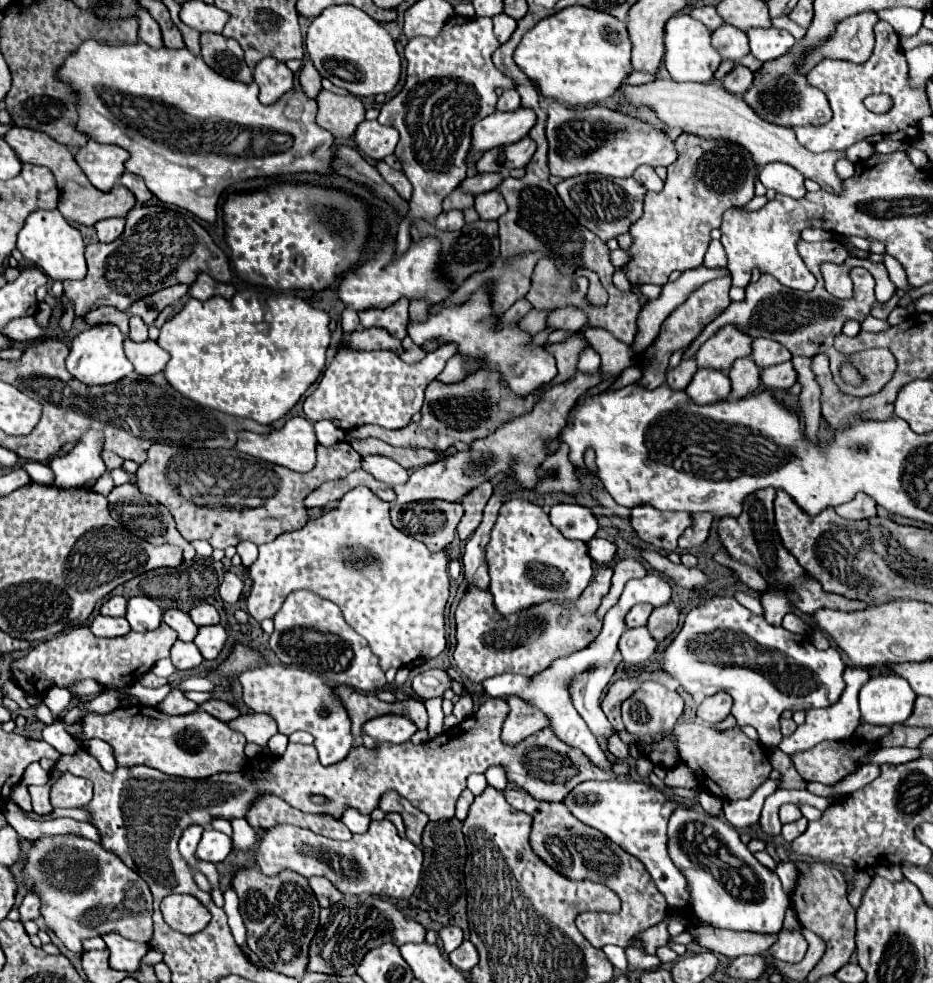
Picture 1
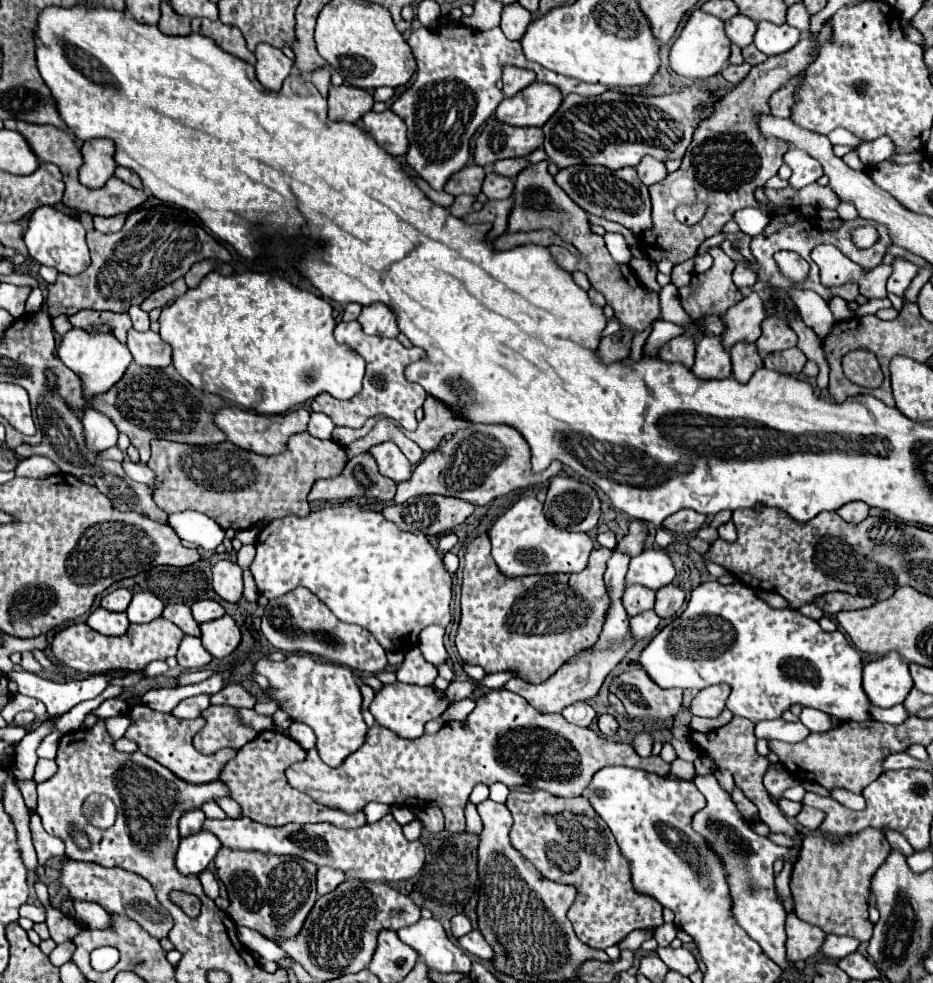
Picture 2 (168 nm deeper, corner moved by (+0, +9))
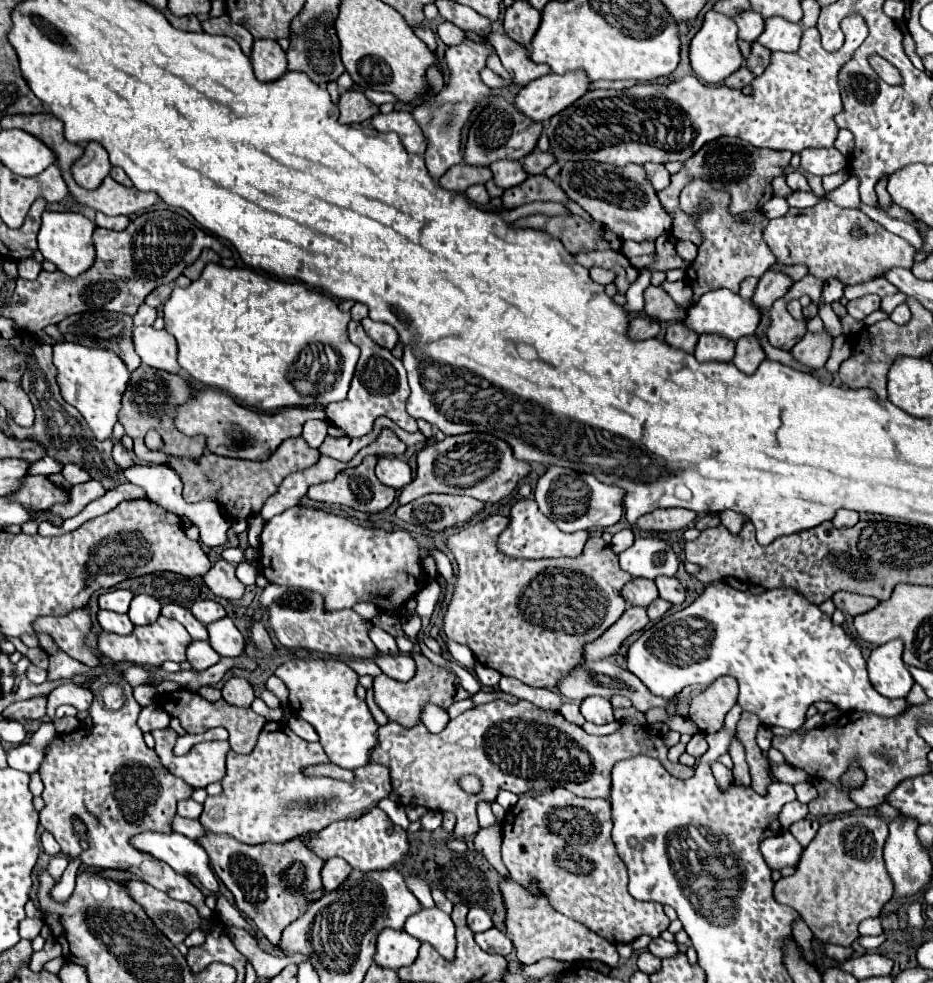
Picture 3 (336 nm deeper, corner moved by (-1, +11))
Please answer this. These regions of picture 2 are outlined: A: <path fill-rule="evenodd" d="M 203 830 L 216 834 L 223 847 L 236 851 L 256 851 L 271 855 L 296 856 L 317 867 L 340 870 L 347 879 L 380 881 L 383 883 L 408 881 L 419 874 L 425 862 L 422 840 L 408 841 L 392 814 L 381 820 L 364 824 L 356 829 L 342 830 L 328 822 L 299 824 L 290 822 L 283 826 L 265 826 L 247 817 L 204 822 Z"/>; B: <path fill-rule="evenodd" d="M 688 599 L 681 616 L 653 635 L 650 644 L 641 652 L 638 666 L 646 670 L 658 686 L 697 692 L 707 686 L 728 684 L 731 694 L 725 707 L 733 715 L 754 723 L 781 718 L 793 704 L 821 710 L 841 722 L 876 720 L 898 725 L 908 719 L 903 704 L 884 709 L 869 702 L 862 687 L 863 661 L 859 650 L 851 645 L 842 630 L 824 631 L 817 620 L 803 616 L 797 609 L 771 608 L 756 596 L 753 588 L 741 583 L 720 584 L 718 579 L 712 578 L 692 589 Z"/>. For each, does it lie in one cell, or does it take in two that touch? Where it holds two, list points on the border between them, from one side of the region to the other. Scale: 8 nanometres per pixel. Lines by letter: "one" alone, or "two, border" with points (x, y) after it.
A: one
B: one

